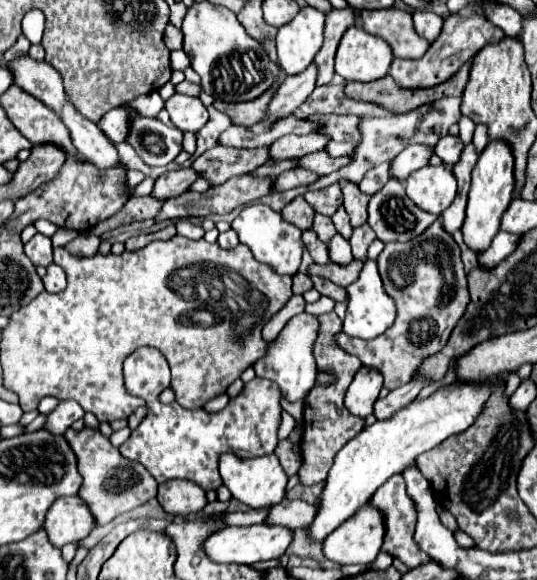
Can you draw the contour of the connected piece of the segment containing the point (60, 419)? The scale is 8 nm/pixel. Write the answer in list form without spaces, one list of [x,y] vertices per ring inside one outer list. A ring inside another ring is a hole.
[[[62,400],[50,414],[46,428],[52,432],[66,432],[74,420],[84,416],[84,408],[76,400]]]

